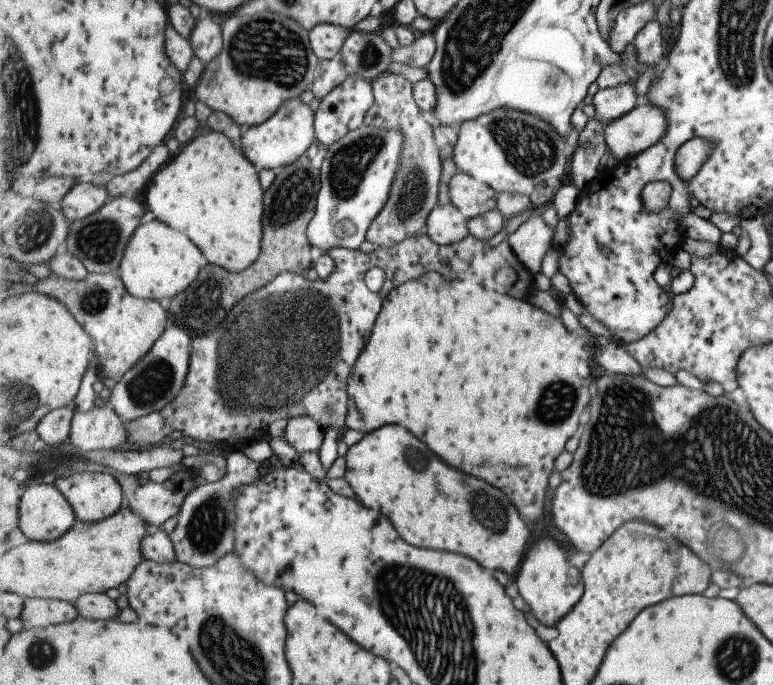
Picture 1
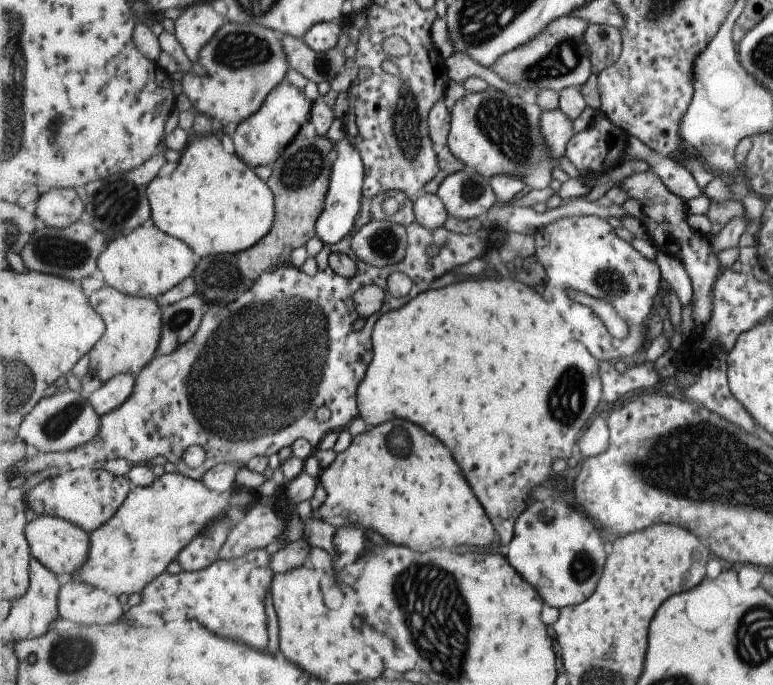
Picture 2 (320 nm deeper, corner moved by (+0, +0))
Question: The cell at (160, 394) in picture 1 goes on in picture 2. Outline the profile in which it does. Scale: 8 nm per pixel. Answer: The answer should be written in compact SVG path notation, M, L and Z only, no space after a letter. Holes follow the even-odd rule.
M199 294L162 308L163 326L159 354L168 355L189 342L201 326L205 314L205 302Z

